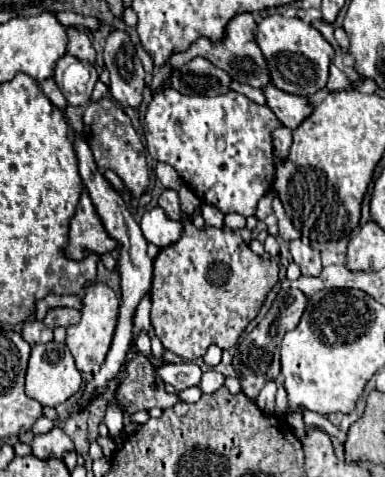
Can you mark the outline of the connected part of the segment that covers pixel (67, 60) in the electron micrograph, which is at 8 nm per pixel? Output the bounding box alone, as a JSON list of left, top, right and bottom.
[55,56,77,88]

